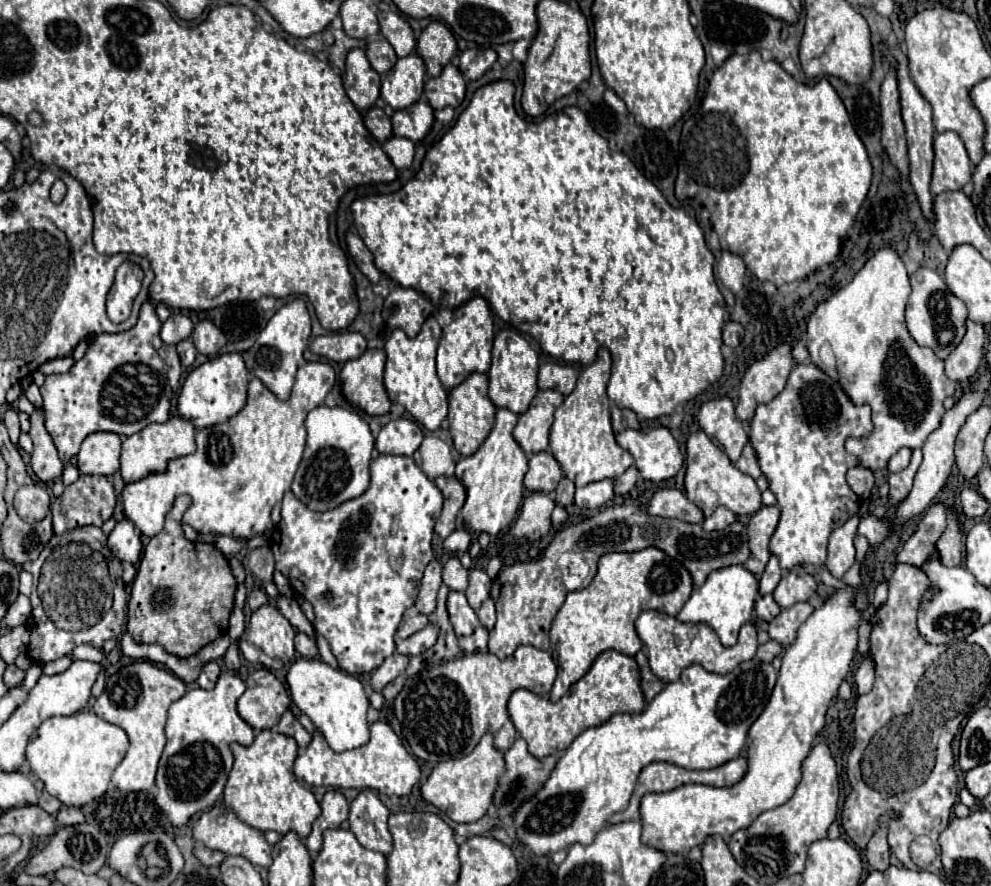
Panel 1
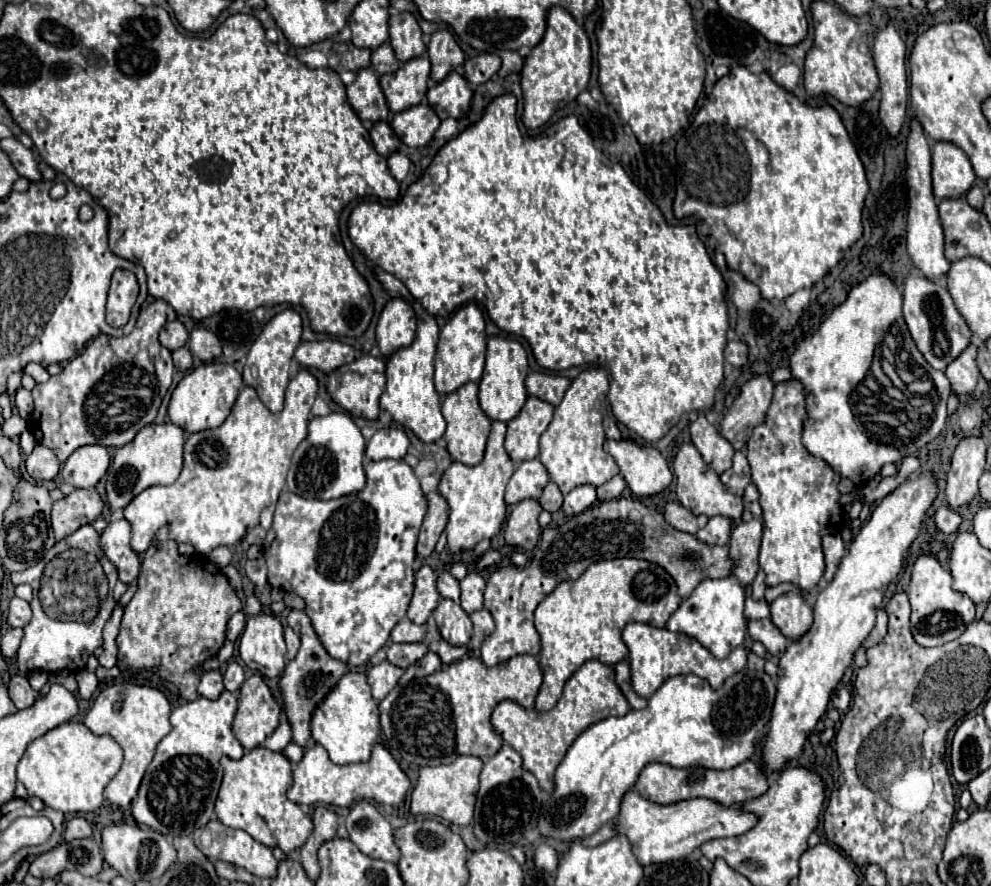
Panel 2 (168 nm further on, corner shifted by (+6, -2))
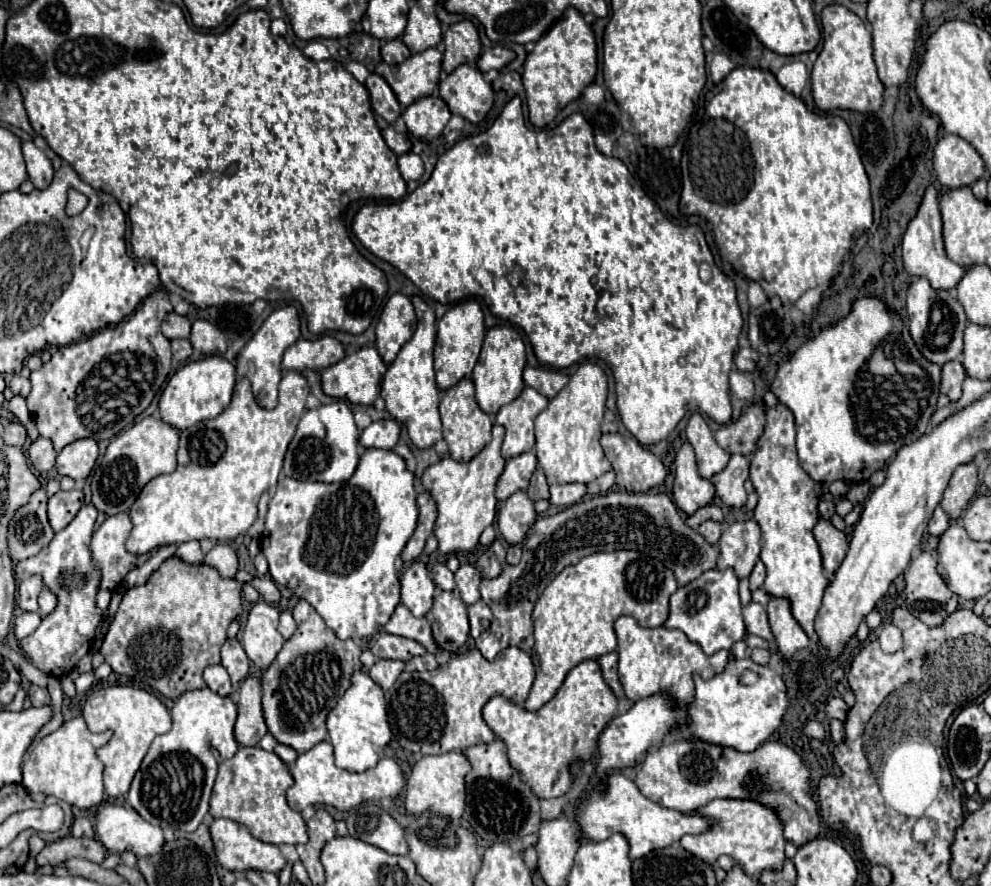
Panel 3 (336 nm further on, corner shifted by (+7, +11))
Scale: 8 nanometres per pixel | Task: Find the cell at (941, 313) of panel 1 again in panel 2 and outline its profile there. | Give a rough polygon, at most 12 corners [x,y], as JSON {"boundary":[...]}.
{"boundary":[[907,276],[903,314],[935,370],[969,344],[971,330],[945,286]]}

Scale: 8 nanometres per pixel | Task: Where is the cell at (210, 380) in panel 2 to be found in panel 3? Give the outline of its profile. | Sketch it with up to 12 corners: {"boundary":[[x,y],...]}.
{"boundary":[[212,355],[170,377],[158,401],[176,429],[230,405],[236,367]]}

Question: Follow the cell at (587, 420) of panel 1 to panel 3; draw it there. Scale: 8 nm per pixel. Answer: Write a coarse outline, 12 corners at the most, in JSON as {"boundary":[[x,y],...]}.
{"boundary":[[582,363],[536,417],[548,483],[612,469],[600,447],[608,381]]}

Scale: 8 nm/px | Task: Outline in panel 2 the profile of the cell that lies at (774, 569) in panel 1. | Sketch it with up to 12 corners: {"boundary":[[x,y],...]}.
{"boundary":[[757,572],[751,584],[751,596],[761,600],[765,594],[765,574]]}

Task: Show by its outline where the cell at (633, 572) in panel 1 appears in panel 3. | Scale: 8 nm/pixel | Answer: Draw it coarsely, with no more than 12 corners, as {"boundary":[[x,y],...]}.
{"boundary":[[592,553],[536,601],[538,711],[572,667],[616,651],[614,621],[658,627],[674,573]]}

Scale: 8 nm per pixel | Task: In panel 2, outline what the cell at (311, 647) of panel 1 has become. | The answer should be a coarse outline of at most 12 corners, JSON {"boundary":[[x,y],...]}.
{"boundary":[[287,626],[285,646],[287,660],[293,660],[299,650],[299,636]]}

